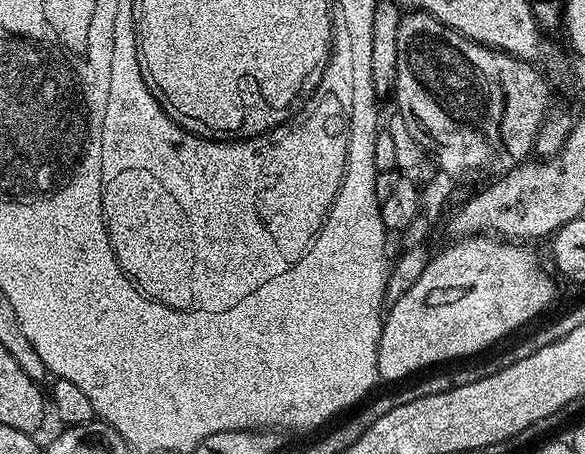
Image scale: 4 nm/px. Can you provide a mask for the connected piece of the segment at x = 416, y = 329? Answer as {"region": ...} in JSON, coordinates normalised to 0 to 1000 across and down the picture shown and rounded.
{"region":[[[786,520],[773,529],[761,551],[747,559],[744,553],[733,566],[721,608],[715,608],[708,634],[701,634],[701,643],[694,643],[694,652],[687,652],[687,661],[662,685],[646,758],[650,833],[677,841],[723,806],[814,780],[858,751],[908,700],[920,698],[942,670],[950,639],[942,617],[923,597],[915,555],[896,542],[901,540],[875,529],[850,529],[841,520]]]}

